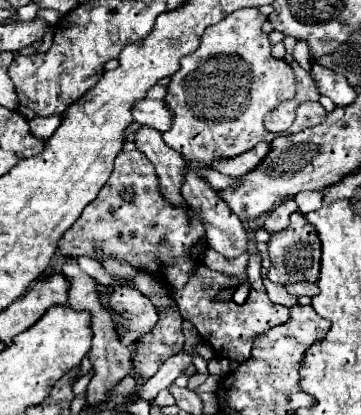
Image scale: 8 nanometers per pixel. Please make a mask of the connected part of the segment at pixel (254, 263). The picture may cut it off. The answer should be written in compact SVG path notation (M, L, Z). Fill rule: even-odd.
M252 254L248 260L246 280L250 284L250 294L242 306L234 304L232 300L210 300L210 288L238 288L242 284L242 280L236 276L226 276L222 272L214 272L214 270L206 268L204 264L196 272L192 272L188 284L182 290L172 292L172 298L178 304L180 314L196 326L200 338L206 344L210 344L210 348L214 348L216 356L228 358L230 362L248 360L250 350L254 346L254 338L268 332L274 326L286 324L290 318L290 308L270 302L262 276L260 276L260 262L262 262L262 258L258 254ZM230 318L232 318L232 326L224 326Z

